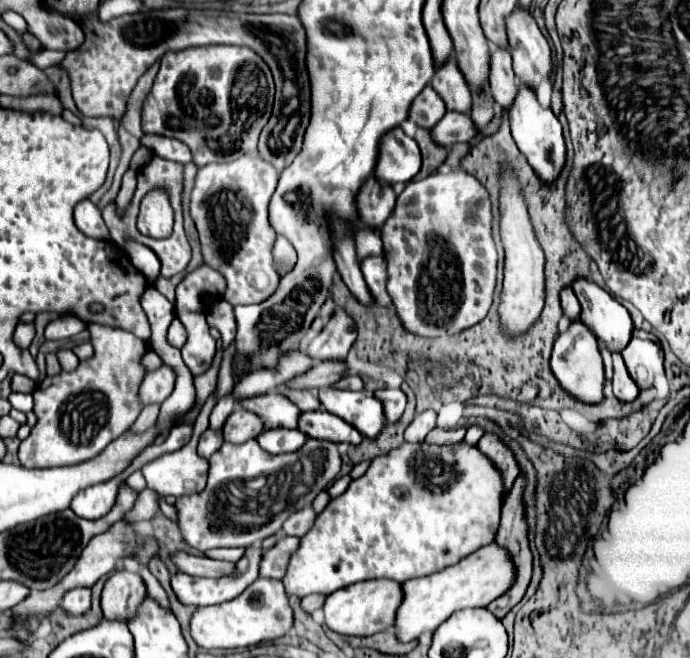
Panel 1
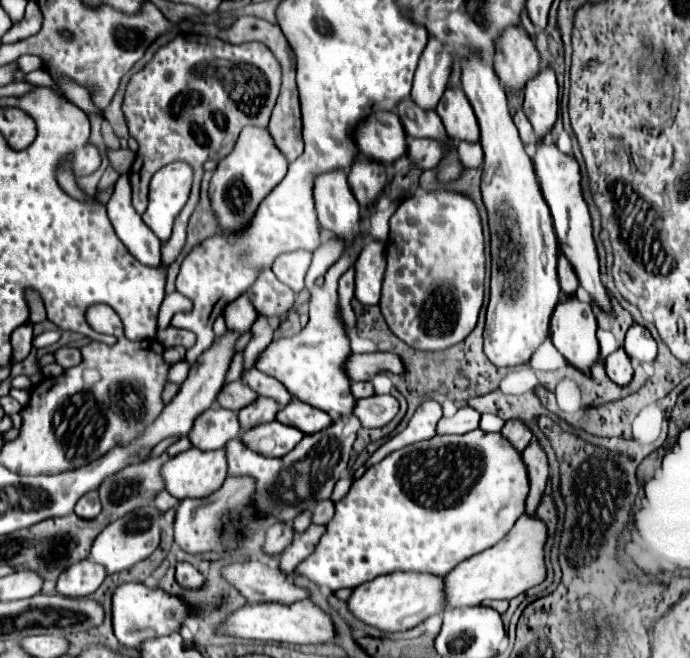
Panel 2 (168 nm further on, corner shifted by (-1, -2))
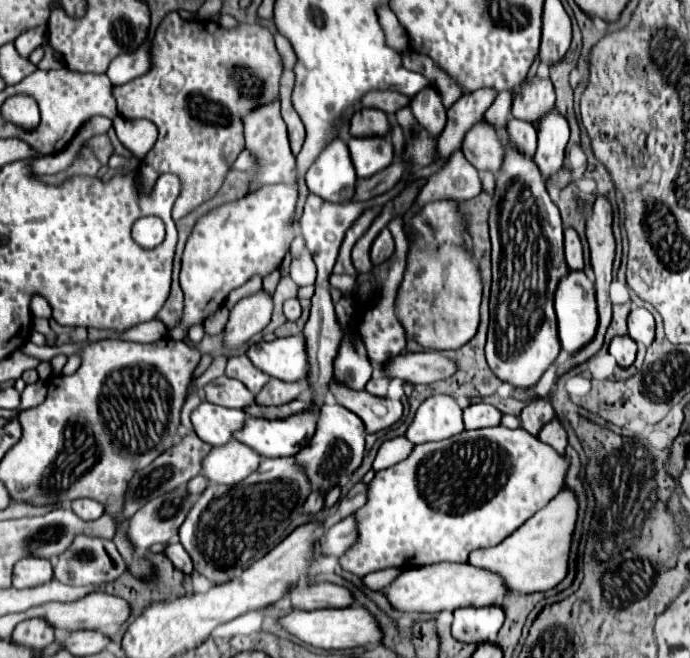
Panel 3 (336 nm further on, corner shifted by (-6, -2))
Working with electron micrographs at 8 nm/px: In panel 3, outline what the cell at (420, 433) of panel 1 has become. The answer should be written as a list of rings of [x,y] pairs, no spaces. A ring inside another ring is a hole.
[[[429,396],[417,410],[405,438],[411,444],[425,444],[431,440],[445,440],[463,430],[461,408],[451,396]]]

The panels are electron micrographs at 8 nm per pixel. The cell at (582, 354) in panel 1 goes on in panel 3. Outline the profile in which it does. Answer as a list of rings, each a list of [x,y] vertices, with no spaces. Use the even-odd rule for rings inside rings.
[[[569,272],[555,292],[555,312],[557,312],[557,330],[561,348],[567,354],[577,354],[581,348],[585,348],[597,332],[597,304],[595,304],[595,290],[591,280],[583,272]]]

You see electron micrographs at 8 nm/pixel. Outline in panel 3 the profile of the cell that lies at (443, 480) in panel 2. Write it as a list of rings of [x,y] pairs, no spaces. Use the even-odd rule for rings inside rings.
[[[495,426],[465,430],[443,442],[417,444],[405,460],[377,472],[369,482],[367,502],[353,514],[357,540],[339,558],[339,564],[345,572],[363,578],[385,568],[407,570],[439,562],[467,562],[473,550],[497,546],[557,496],[563,488],[565,472],[567,460],[539,438],[529,436],[523,428],[509,430]]]

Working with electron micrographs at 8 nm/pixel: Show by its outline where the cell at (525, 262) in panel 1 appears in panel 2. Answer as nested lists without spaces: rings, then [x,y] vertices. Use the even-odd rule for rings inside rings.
[[[472,56],[462,60],[462,90],[468,96],[478,124],[480,144],[484,148],[482,166],[482,202],[488,212],[492,282],[486,310],[484,354],[498,368],[526,364],[548,336],[550,316],[560,298],[556,274],[558,240],[554,230],[542,234],[542,206],[538,202],[540,184],[534,164],[524,150],[518,130],[512,122],[506,92],[490,62]]]

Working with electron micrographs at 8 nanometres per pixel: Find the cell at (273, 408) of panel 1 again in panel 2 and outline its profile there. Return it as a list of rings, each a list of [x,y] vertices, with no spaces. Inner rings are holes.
[[[236,380],[236,382],[228,382],[222,386],[222,390],[216,396],[216,402],[222,408],[246,408],[248,404],[252,404],[258,398],[258,394],[254,390],[250,390],[244,382]]]

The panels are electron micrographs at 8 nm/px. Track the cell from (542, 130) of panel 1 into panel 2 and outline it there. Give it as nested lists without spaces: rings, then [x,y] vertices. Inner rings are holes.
[[[550,140],[536,144],[536,154],[534,154],[532,160],[534,160],[534,166],[536,166],[536,174],[538,174],[538,182],[542,186],[544,200],[548,202],[552,218],[554,218],[554,228],[556,228],[556,236],[558,236],[558,242],[560,242],[560,250],[566,254],[566,258],[574,266],[574,272],[576,272],[580,284],[590,294],[590,298],[600,308],[610,310],[606,288],[600,282],[598,254],[596,254],[596,244],[594,244],[594,238],[592,238],[592,218],[590,218],[590,212],[588,212],[588,204],[584,202],[582,184],[580,184],[582,178],[580,178],[578,164],[570,156],[562,154],[558,150],[558,146]]]

